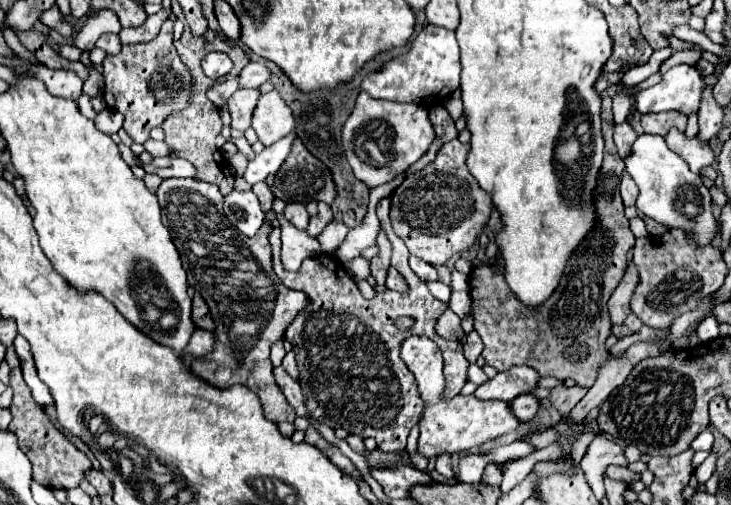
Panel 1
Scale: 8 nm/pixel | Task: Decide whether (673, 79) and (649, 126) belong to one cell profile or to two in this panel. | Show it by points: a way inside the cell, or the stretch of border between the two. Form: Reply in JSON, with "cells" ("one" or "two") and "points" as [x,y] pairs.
{"cells":"two","points":[[643,115],[649,113],[660,113],[663,111],[680,111],[683,112],[683,115],[689,115]]}

